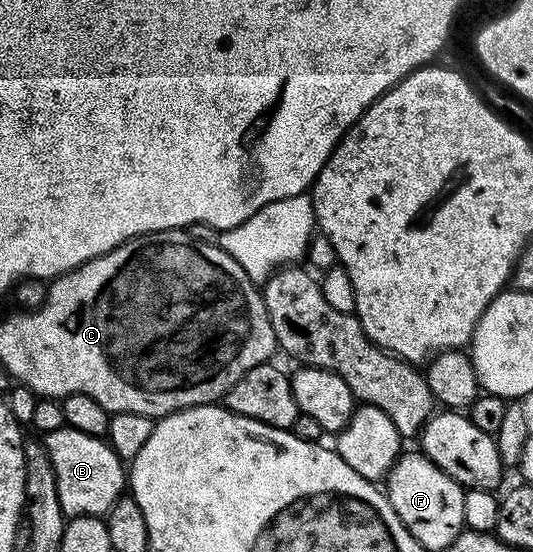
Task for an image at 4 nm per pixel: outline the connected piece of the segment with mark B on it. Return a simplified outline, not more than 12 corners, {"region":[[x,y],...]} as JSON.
{"region":[[44,434],[67,519],[102,518],[128,470],[105,437]]}

